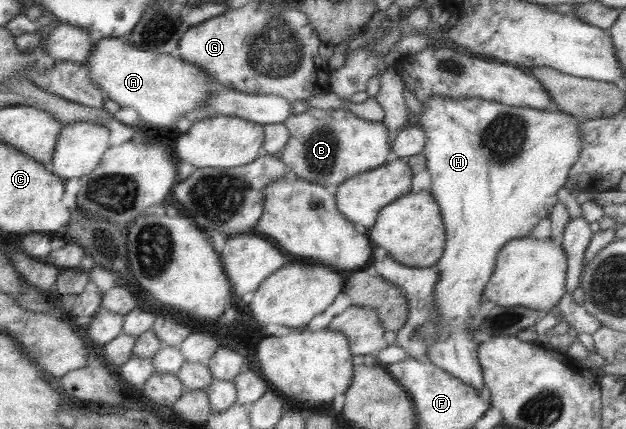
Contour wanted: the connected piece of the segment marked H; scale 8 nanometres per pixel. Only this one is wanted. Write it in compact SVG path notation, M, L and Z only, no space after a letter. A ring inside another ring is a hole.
M432 96L428 98L426 102L422 103L422 107L424 107L424 111L422 111L420 115L416 115L415 113L412 115L412 123L419 125L425 133L423 155L426 157L426 168L428 169L432 183L431 195L440 208L446 231L444 251L436 264L439 271L438 283L434 287L434 296L432 296L432 299L436 302L437 310L441 315L441 319L439 319L441 329L439 329L439 337L436 338L436 341L428 345L428 357L429 361L436 365L436 367L442 369L442 371L447 371L462 383L466 383L478 391L485 392L486 387L483 382L482 366L477 358L479 344L472 338L468 325L470 325L470 321L472 321L474 315L478 312L479 304L484 301L484 287L486 287L486 283L489 282L490 276L494 271L493 267L495 266L496 256L500 249L502 249L502 246L513 239L530 236L542 219L549 218L554 205L557 203L558 191L560 191L562 187L565 187L570 169L572 169L574 163L578 161L578 156L580 156L580 151L582 151L581 137L579 134L580 121L571 117L569 114L565 116L564 114L550 112L544 109L505 106L501 103L478 98L452 99L444 96Z

